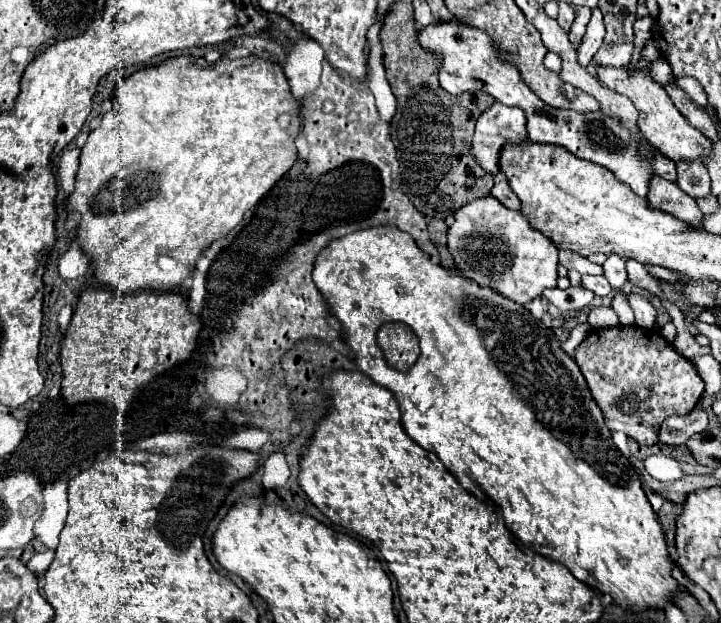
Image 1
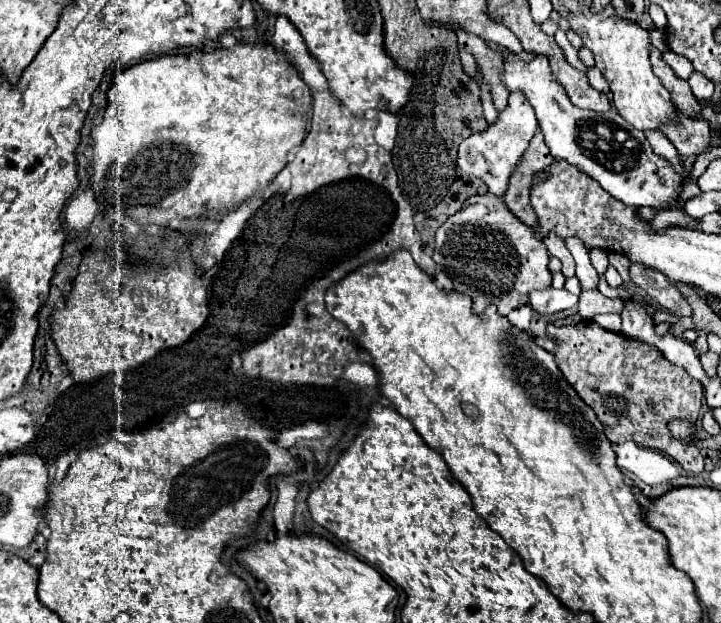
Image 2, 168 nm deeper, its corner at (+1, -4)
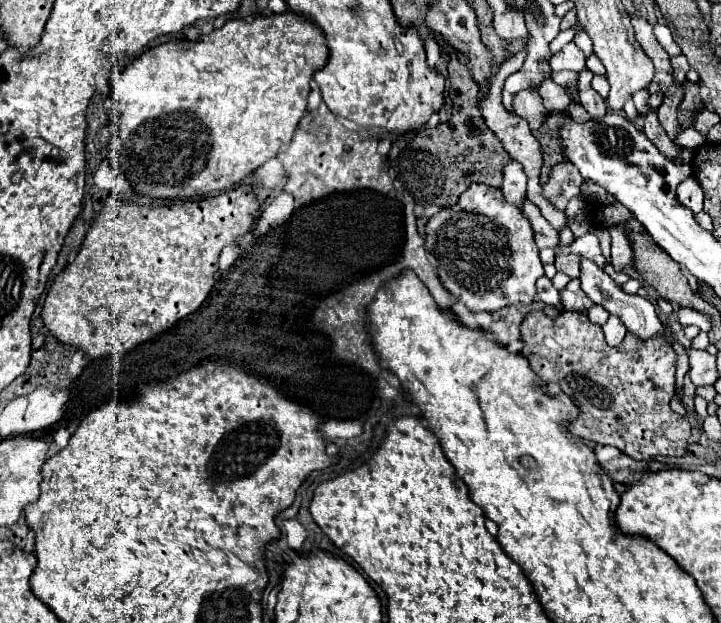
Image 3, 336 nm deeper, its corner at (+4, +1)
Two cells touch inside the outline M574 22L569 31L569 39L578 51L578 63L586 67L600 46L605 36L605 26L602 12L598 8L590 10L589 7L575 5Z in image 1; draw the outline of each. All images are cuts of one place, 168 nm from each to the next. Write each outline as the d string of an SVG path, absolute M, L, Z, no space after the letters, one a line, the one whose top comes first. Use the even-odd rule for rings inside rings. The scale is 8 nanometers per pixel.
M575 5L573 6L576 12L574 22L569 31L569 39L573 42L574 47L578 48L582 37L586 34L586 29L588 23L590 23L590 18L592 18L592 10L589 7Z
M598 8L592 10L592 18L586 29L586 34L582 37L578 51L578 63L586 67L600 46L602 45L605 36L605 26L603 22L602 12Z

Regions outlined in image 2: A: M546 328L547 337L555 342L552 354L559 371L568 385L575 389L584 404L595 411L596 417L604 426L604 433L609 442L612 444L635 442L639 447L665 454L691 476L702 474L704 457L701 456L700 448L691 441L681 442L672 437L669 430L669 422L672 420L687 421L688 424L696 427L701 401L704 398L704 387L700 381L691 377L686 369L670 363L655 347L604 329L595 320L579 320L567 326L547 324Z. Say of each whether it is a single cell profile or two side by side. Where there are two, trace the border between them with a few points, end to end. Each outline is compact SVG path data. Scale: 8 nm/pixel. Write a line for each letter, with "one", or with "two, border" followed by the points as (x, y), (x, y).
A: one

